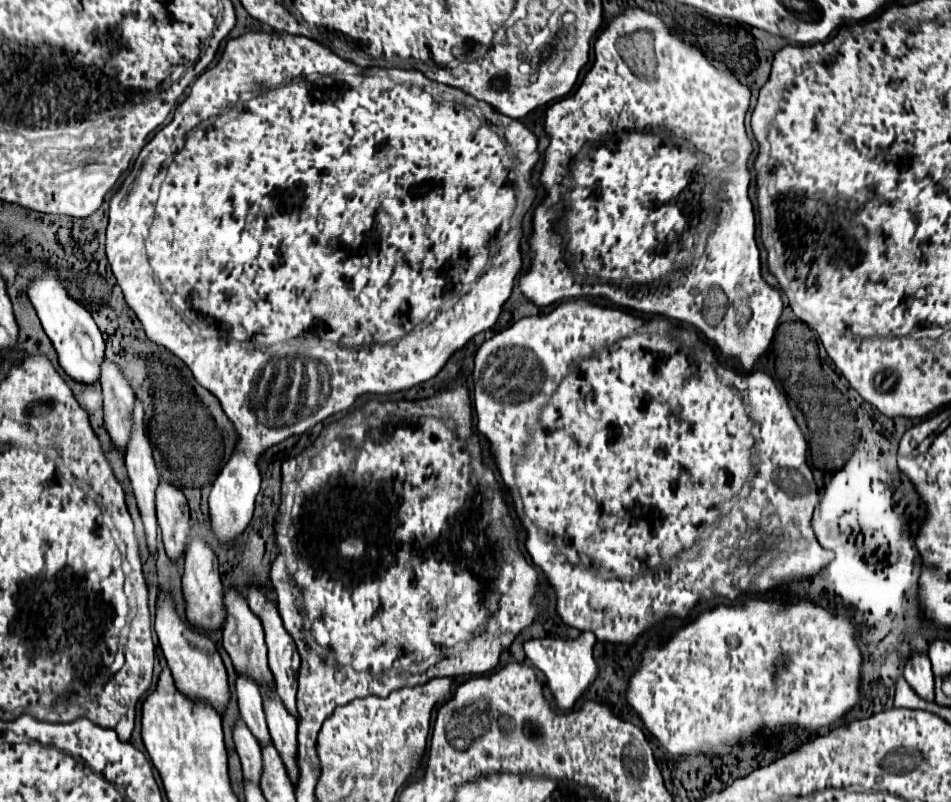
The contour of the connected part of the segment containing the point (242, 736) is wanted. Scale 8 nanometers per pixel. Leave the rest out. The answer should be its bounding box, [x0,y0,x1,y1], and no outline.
[232,718,262,782]

